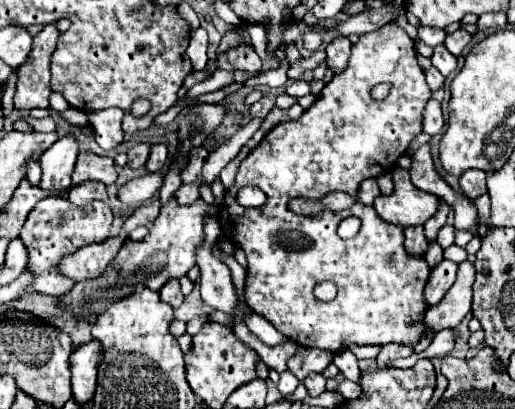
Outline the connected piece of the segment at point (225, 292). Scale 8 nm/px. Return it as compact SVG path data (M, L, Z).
M208 217L208 223L204 223L204 243L200 245L200 251L196 251L196 265L200 269L200 293L204 303L232 315L236 311L238 299L230 279L230 269L212 255L212 243L216 243L220 235L222 231L218 219Z

